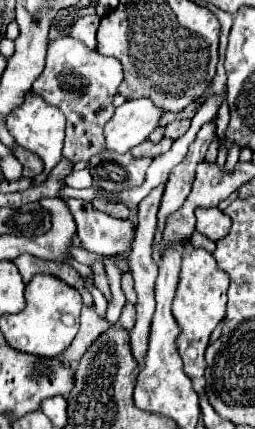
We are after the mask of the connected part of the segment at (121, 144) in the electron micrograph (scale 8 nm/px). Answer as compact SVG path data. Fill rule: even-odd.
M149 98L127 100L119 106L107 124L105 146L119 154L129 152L133 146L147 140L147 136L159 126L165 110L155 106Z

